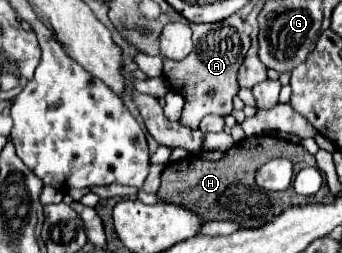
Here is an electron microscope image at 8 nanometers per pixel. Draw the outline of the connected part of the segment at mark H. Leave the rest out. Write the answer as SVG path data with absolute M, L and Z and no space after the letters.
M255 135L245 137L243 141L235 143L227 153L223 153L217 161L207 161L199 155L189 155L181 161L171 161L165 165L161 173L161 189L159 195L173 203L183 203L187 211L197 211L207 221L235 221L241 229L255 229L263 227L277 215L281 215L287 207L307 205L305 195L297 195L293 187L285 191L263 191L255 183L255 171L275 159L285 157L293 163L293 173L301 171L303 167L315 167L315 157L301 145L279 139L275 135Z

